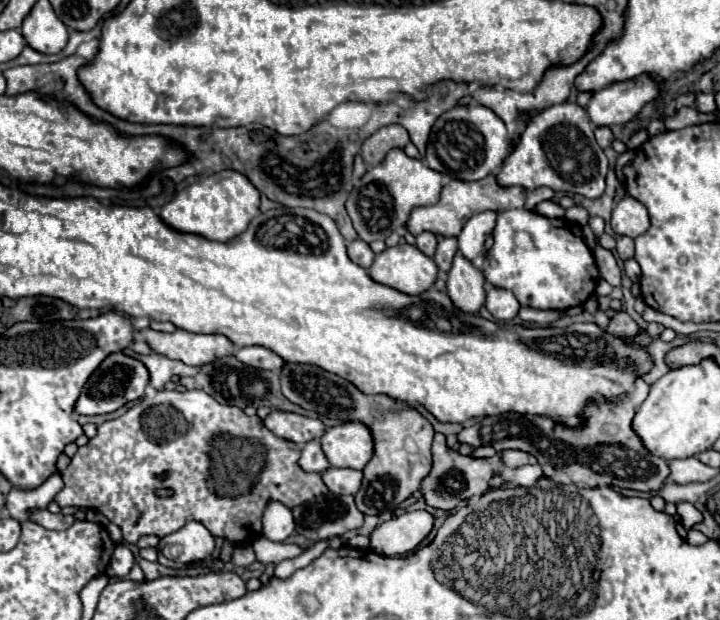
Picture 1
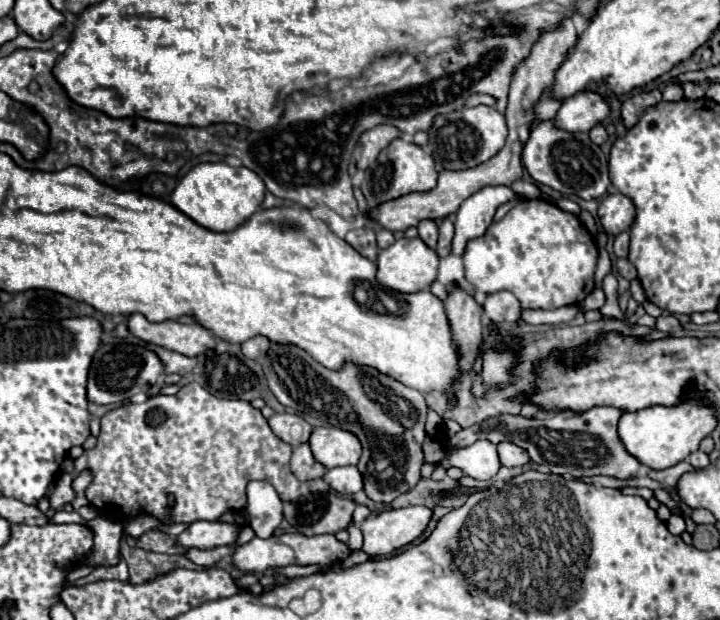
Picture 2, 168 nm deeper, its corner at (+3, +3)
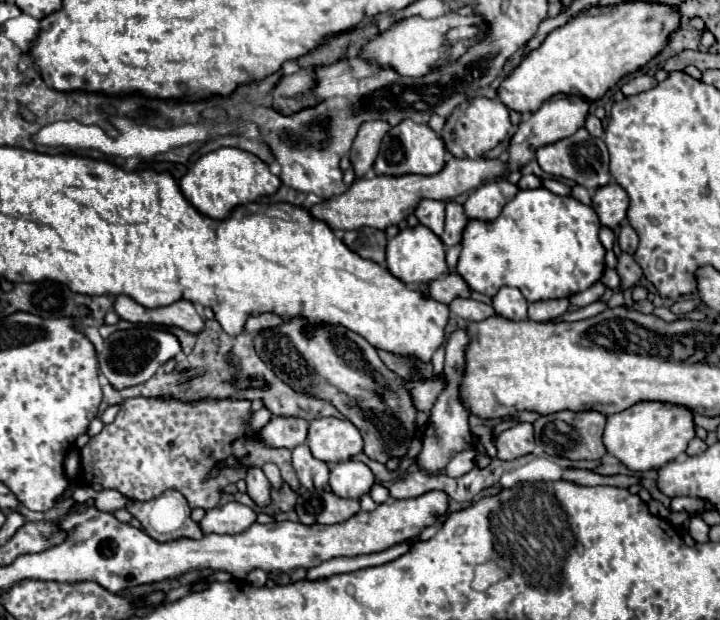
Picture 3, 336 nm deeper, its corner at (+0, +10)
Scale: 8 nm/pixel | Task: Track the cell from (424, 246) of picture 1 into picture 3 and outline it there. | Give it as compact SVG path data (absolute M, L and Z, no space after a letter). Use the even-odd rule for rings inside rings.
M420 201L418 209L416 209L416 217L424 227L432 229L436 235L442 235L442 231L444 231L444 203Z

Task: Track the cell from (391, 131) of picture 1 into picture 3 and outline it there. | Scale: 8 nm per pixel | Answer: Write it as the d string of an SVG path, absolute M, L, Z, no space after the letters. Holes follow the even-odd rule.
M366 121L358 129L358 135L350 151L350 161L356 171L356 177L362 177L366 171L372 169L380 143L388 131L390 131L390 125L386 121Z

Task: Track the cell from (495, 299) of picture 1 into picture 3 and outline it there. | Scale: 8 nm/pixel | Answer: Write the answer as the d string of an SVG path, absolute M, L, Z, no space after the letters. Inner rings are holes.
M502 287L494 299L492 299L492 307L498 315L512 319L512 321L526 321L526 309L528 309L528 301L522 297L522 293L516 287Z

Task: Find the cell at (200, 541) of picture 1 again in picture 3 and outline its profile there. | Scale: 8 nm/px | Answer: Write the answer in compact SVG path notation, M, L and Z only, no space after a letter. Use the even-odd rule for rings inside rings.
M226 503L224 507L214 507L206 511L200 521L204 533L242 533L256 521L256 513L240 503Z

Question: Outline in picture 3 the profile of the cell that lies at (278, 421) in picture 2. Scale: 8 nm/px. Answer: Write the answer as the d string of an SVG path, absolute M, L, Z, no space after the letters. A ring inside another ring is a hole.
M276 415L260 431L260 435L266 441L266 445L270 445L270 447L288 447L288 449L294 449L296 445L306 441L308 421L300 419L300 417Z

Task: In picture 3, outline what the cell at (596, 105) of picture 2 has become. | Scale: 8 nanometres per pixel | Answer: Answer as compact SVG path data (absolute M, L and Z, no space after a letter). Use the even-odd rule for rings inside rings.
M564 93L554 95L538 111L530 113L528 117L524 117L524 121L518 125L516 133L510 139L510 157L508 157L508 161L524 165L524 163L534 159L534 151L538 147L574 135L580 127L584 127L586 117L588 117L588 109L590 109L588 99L584 99L580 95L564 95Z

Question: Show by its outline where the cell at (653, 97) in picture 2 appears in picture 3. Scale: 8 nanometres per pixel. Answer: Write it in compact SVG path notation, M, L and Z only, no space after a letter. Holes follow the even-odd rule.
M640 75L640 77L632 79L630 83L622 85L622 93L624 93L626 97L630 97L630 95L638 95L638 93L650 91L650 89L654 89L656 85L658 85L658 81L656 81L654 77L650 77L650 75Z

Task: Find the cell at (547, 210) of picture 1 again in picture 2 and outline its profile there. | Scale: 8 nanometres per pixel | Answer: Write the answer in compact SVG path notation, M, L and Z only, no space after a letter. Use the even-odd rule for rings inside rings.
M485 186L469 196L455 214L455 238L451 254L461 256L471 238L483 236L493 222L497 206L515 198L509 186Z

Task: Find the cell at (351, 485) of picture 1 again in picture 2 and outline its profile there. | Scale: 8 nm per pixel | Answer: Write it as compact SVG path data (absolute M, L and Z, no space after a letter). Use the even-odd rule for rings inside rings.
M343 466L343 468L331 468L323 476L323 480L341 496L351 496L359 490L363 490L363 476L357 470L357 466Z

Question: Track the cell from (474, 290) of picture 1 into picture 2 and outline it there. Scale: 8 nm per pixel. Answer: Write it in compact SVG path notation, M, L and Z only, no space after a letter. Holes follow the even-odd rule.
M455 284L445 302L445 312L457 350L457 368L465 376L471 372L483 340L483 308L469 292Z

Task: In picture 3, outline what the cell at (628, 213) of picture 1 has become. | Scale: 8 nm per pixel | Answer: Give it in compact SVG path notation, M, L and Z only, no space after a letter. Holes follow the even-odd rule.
M618 183L598 187L592 197L592 207L594 207L600 223L610 229L618 227L626 219L628 203L630 203L628 193Z

